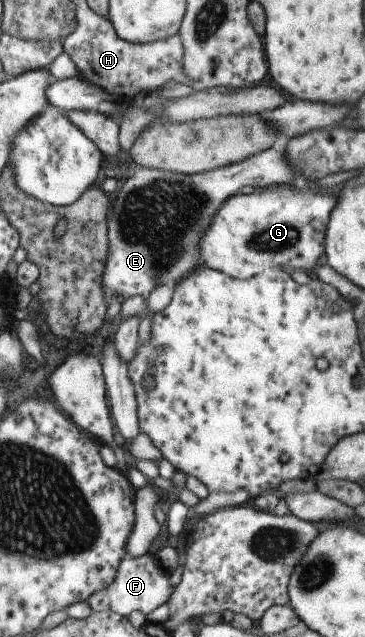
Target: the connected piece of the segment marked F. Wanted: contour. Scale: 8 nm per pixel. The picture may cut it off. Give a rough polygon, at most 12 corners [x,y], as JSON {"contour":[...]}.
{"contour":[[127,554],[91,613],[146,615],[170,598],[169,574],[149,554]]}

